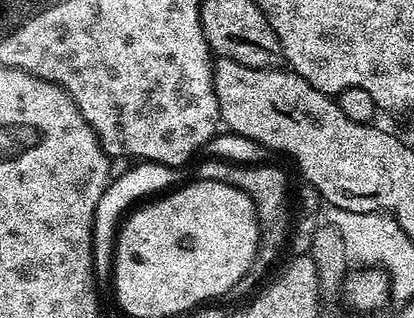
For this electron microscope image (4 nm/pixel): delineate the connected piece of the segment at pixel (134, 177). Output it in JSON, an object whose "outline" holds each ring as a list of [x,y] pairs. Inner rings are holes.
{"outline":[[[141,161],[134,164],[124,174],[116,177],[109,183],[107,190],[99,199],[95,210],[94,226],[92,227],[92,262],[93,275],[97,283],[104,284],[109,281],[115,259],[116,238],[119,233],[119,224],[125,215],[124,210],[133,207],[142,196],[151,197],[163,193],[185,181],[185,169],[183,167],[170,167],[168,164],[154,163],[152,161]]]}

